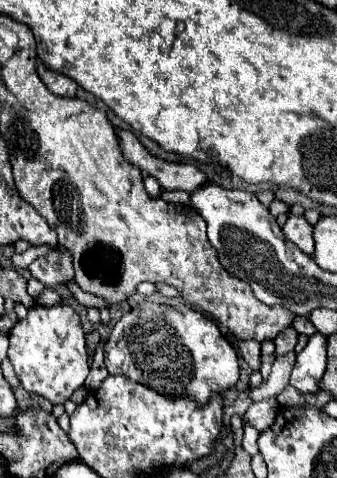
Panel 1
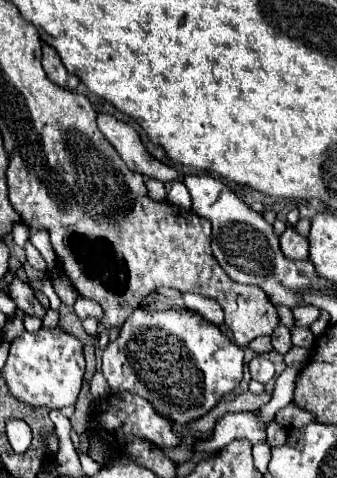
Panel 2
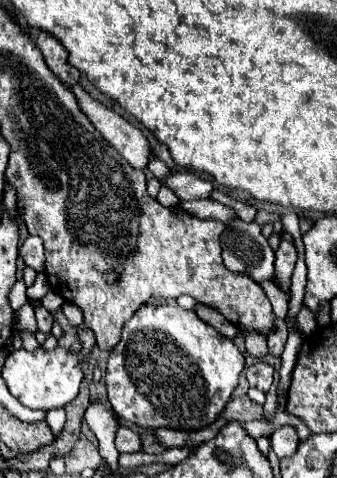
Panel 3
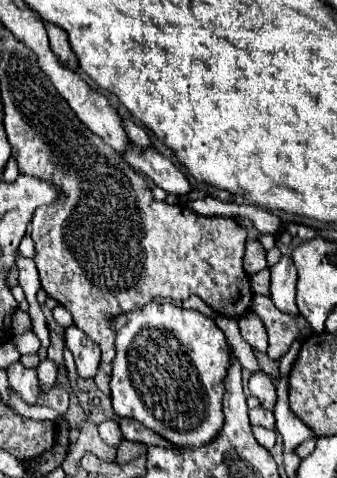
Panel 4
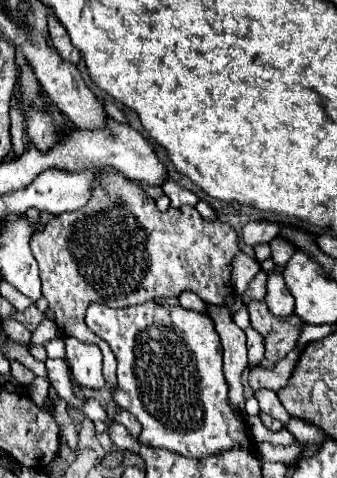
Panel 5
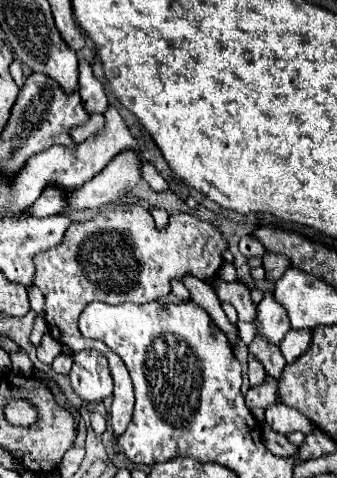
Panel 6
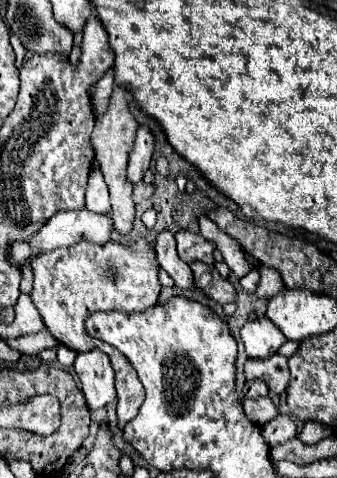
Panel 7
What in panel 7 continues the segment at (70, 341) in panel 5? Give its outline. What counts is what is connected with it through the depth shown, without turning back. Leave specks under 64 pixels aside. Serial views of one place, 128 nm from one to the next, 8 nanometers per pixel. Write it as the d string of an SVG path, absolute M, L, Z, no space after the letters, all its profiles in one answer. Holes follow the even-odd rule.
M80 352L74 370L90 410L98 410L116 398L114 372L104 352Z

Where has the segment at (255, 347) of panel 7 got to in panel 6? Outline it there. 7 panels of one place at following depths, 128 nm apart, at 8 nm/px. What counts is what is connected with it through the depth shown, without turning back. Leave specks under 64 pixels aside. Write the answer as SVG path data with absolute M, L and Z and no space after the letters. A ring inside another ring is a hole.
M266 292L258 304L258 316L254 322L238 321L237 328L244 344L250 344L256 334L264 336L272 344L280 344L284 334L290 330L290 320L286 308L276 302L272 292Z

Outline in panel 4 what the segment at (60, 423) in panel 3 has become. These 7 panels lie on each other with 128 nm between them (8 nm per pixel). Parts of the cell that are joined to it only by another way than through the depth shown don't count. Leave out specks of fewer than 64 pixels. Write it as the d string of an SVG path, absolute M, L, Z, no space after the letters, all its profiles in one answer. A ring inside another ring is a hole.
M10 390L10 398L12 398L12 408L14 408L14 412L18 412L20 416L26 416L26 418L32 418L32 420L50 420L50 422L54 422L54 424L58 424L58 422L62 420L62 416L58 416L52 408L46 408L46 406L36 406L36 408L32 408L32 406L22 404L20 396L12 394L12 390Z

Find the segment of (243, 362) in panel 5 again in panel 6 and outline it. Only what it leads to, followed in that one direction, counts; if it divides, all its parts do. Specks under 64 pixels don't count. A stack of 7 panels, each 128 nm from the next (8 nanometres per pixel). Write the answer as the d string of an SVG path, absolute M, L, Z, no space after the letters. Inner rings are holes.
M186 276L182 282L184 282L184 286L190 290L192 302L196 302L198 306L202 306L202 308L208 312L208 316L212 318L212 322L226 334L230 346L234 348L234 346L238 344L238 340L240 340L238 328L236 328L236 324L232 324L232 322L226 318L224 310L220 308L220 300L218 300L216 292L214 292L212 288L208 288L208 282L196 280L194 276Z

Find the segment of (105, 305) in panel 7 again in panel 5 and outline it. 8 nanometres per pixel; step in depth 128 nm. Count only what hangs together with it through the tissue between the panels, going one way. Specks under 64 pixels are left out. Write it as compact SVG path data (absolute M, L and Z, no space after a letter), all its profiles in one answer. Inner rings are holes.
M112 168L94 170L96 188L92 188L92 196L76 212L64 212L54 216L50 222L38 230L30 248L34 258L40 264L42 278L42 296L48 300L50 310L56 314L56 324L62 334L76 336L82 342L96 344L104 354L104 378L114 388L116 386L116 358L110 352L106 342L100 342L84 322L86 308L94 302L102 302L110 308L126 308L134 304L142 304L154 298L178 298L182 292L196 292L206 304L224 306L226 296L234 294L232 286L232 262L240 252L240 240L236 230L224 222L206 222L194 206L168 208L160 212L154 200L142 190L140 184L128 180L124 174Z

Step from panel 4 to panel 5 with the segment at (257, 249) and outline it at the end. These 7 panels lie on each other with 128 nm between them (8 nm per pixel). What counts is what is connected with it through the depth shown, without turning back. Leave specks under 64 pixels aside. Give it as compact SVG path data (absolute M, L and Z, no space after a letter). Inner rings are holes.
M246 254L236 256L236 264L234 264L234 288L238 294L244 292L244 288L250 284L250 280L254 278L254 274L260 272L260 262L256 258L250 258Z

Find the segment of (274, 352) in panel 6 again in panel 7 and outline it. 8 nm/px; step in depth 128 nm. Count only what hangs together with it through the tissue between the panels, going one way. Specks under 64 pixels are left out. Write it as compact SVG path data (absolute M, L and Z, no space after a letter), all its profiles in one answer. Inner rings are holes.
M272 354L270 358L246 358L246 378L264 378L268 388L276 394L282 394L286 390L286 382L290 380L288 372L288 358L280 354Z

